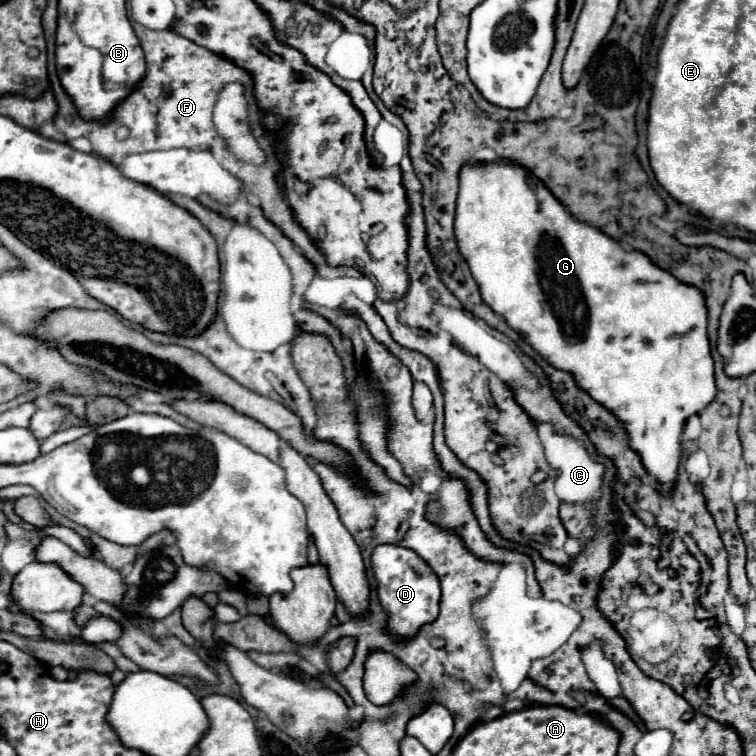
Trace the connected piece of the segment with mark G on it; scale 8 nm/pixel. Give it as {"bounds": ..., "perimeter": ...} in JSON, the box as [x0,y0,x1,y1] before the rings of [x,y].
{"bounds":[455,161,717,493],"perimeter":[[[477,161],[477,163],[465,163],[459,171],[459,197],[457,197],[457,211],[455,211],[455,239],[459,245],[459,253],[467,261],[471,275],[477,279],[477,285],[481,287],[483,301],[497,311],[497,315],[505,317],[509,327],[513,327],[537,353],[541,353],[555,369],[569,371],[593,399],[597,399],[601,405],[609,407],[629,431],[629,439],[633,443],[633,449],[641,455],[641,461],[645,467],[649,467],[649,473],[661,483],[661,491],[669,493],[673,487],[673,479],[677,479],[677,467],[681,457],[681,429],[685,421],[699,413],[703,407],[707,407],[717,393],[715,387],[715,367],[711,357],[711,345],[707,335],[707,303],[701,289],[679,281],[669,271],[657,267],[651,257],[647,257],[643,251],[623,251],[619,243],[603,233],[599,227],[593,227],[585,221],[575,219],[565,205],[553,197],[551,189],[529,173],[523,165],[515,161]]]}

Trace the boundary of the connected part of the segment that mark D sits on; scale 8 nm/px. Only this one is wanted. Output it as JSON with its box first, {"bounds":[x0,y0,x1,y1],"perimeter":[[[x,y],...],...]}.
{"bounds":[371,545,441,643],"perimeter":[[[377,545],[371,553],[371,569],[377,581],[377,597],[387,611],[387,627],[395,641],[403,643],[413,639],[423,625],[429,625],[439,615],[439,601],[441,601],[441,583],[433,569],[413,551],[401,545]]]}

